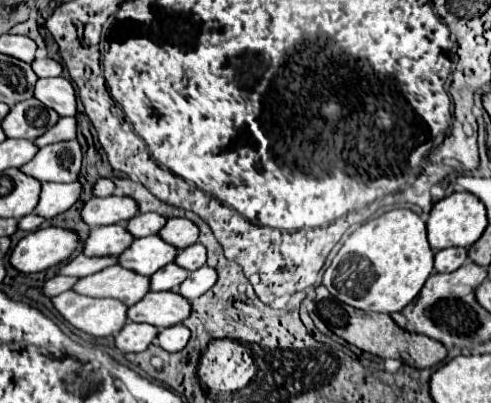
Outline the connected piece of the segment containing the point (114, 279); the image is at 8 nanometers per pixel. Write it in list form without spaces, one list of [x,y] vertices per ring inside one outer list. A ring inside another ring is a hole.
[[[107,266],[91,276],[79,278],[71,290],[91,298],[115,298],[131,306],[149,292],[149,278],[133,274],[133,270],[121,270],[121,266]]]

